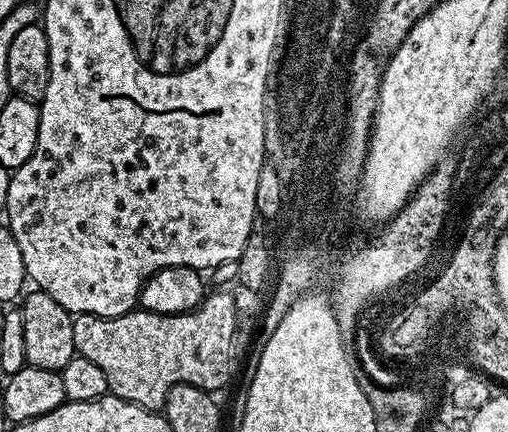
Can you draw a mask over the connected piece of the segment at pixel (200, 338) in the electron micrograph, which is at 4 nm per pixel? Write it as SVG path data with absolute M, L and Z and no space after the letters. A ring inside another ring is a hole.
M214 293L203 296L202 302L187 313L160 315L149 313L141 307L119 317L97 317L80 313L74 317L72 335L77 356L92 359L101 367L108 379L110 393L128 403L136 403L145 409L161 410L166 404L168 391L176 385L191 385L197 389L215 391L230 381L230 340L234 337L234 324L238 321L238 309L230 293Z

